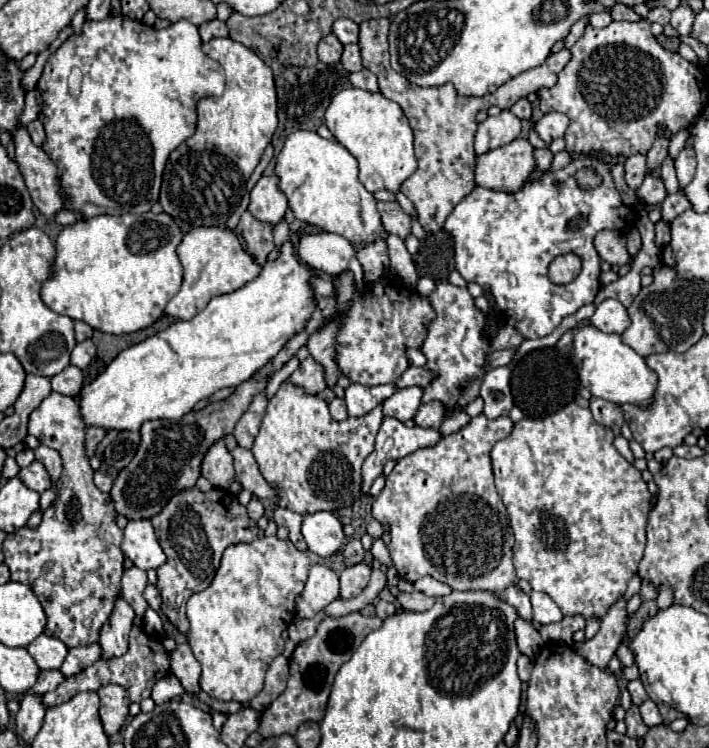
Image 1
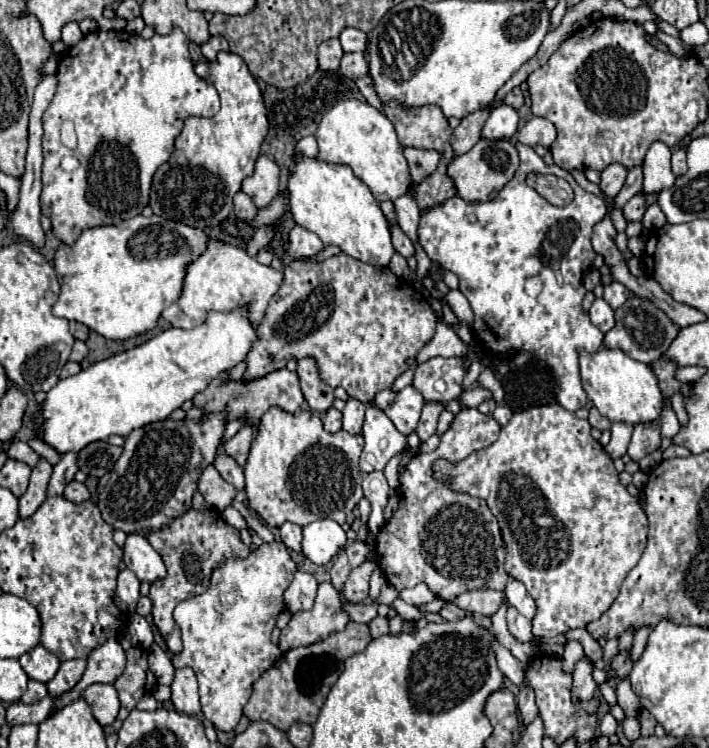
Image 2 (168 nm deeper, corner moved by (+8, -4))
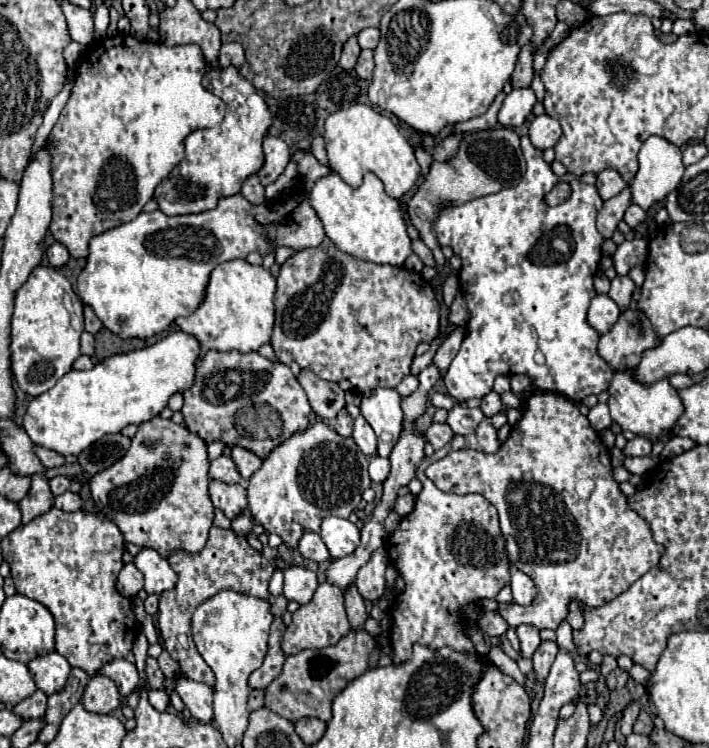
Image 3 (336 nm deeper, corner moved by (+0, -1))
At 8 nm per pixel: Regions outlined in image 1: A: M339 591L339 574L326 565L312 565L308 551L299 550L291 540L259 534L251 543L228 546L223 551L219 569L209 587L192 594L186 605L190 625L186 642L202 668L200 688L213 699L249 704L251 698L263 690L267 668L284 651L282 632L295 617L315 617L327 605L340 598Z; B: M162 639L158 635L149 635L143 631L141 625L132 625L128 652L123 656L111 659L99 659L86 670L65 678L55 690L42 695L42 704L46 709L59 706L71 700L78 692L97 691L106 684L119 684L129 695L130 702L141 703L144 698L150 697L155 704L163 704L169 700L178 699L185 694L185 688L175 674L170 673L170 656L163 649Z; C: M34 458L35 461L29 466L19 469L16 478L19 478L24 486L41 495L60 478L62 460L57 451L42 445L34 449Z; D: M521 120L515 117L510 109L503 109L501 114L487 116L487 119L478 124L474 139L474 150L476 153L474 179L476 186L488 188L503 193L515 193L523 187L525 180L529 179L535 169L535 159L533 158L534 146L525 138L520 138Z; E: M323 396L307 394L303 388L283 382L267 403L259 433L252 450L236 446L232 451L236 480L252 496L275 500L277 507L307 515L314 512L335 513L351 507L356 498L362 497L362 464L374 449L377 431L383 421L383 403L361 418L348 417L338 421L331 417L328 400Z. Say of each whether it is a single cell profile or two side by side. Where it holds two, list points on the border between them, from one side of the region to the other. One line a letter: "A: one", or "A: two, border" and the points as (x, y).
A: two, border (311, 564), (304, 586), (295, 599), (294, 610), (296, 616)
B: two, border (170, 673), (151, 689), (150, 697)
C: two, border (35, 460), (44, 467), (49, 479), (53, 483)
D: two, border (518, 137), (497, 147), (476, 155)
E: two, border (251, 450), (260, 474), (276, 490), (275, 499)

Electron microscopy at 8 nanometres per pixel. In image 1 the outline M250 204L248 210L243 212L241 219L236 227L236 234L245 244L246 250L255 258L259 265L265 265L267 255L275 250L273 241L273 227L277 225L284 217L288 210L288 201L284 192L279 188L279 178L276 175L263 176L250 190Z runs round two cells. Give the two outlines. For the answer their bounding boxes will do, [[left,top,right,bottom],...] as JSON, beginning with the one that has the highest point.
[[249,175,288,225],[236,210,275,265]]

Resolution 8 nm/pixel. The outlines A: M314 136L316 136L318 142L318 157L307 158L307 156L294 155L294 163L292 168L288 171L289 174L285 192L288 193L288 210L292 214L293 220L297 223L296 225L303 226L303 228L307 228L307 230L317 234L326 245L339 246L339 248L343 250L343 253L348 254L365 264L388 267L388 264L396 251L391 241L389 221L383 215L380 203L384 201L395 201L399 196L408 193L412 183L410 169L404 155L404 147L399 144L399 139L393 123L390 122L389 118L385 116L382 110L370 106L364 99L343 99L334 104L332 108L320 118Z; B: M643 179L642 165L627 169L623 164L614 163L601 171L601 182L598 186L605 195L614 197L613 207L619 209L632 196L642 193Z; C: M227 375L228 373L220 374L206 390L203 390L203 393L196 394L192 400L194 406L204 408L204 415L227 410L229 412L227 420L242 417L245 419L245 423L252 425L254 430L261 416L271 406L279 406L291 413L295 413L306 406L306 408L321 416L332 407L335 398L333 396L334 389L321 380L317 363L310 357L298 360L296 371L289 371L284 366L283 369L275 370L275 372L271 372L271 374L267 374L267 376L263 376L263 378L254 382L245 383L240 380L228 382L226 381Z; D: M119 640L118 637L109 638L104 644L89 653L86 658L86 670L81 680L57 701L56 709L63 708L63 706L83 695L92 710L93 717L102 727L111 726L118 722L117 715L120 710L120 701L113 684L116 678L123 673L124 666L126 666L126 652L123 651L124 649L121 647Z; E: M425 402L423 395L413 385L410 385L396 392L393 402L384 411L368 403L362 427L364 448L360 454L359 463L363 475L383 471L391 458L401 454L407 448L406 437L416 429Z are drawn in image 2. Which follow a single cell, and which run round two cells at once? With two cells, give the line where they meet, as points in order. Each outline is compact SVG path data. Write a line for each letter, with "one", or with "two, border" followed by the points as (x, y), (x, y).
A: two, border (318, 156), (325, 161), (348, 165), (379, 203)
B: two, border (629, 169), (626, 173), (624, 184), (613, 196)
C: two, border (296, 371), (300, 388), (305, 405)
D: two, border (112, 684), (95, 682), (82, 694)
E: two, border (384, 411), (388, 419), (406, 436)

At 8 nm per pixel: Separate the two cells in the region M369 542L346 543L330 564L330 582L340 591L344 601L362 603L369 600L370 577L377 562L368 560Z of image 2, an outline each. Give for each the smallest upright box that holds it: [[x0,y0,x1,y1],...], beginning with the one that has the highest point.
[[330,541,372,591],[340,560,377,603]]

